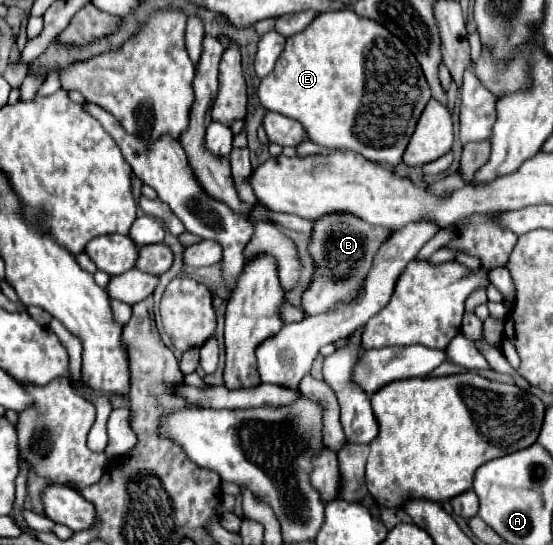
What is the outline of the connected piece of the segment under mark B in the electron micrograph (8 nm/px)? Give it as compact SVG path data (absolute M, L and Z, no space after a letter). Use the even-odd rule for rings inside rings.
M332 212L330 216L320 216L312 224L314 232L308 240L308 252L316 264L316 272L310 286L302 294L302 310L306 316L330 312L338 304L350 302L362 288L378 248L390 238L386 228L374 228L348 212Z

